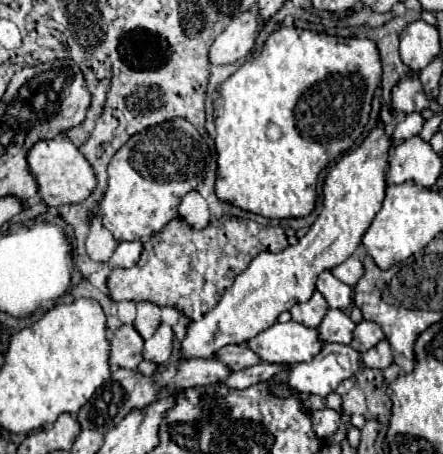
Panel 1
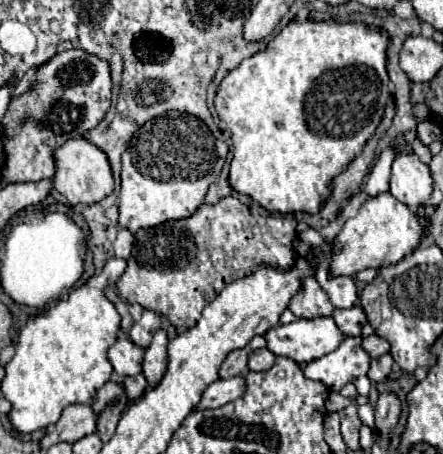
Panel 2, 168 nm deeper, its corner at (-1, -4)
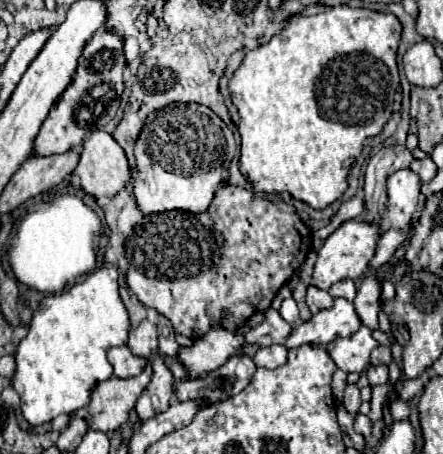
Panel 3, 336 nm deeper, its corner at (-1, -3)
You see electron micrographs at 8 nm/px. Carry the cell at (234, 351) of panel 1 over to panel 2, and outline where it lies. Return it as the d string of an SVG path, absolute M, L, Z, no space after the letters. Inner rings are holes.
M258 349L250 355L248 369L250 371L266 371L274 365L274 361L276 361L276 355L270 349Z

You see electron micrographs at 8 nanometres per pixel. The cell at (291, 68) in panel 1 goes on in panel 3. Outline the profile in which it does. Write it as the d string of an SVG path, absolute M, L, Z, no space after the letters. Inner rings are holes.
M336 6L336 8L328 8L322 14L300 16L296 22L288 22L280 34L272 36L270 42L258 46L256 50L250 50L244 56L240 68L234 72L232 80L228 82L228 92L230 92L230 100L236 106L238 116L240 116L240 120L236 122L236 128L242 138L242 154L240 154L238 168L240 168L240 174L244 178L248 178L248 182L252 184L252 188L256 192L264 192L264 194L288 192L292 198L306 202L308 206L312 206L316 210L324 210L326 206L330 206L334 200L338 200L344 194L344 190L348 188L346 176L348 176L354 160L360 156L364 140L368 136L380 134L384 124L392 116L392 100L394 100L394 92L398 88L396 50L398 50L398 42L400 42L400 32L402 32L402 26L396 20L396 16L392 16L392 14L382 14L382 12L364 10L364 8Z

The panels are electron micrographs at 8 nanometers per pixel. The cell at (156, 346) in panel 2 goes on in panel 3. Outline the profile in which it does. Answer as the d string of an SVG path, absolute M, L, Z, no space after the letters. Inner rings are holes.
M154 352L148 358L148 362L152 366L152 380L136 404L136 412L138 412L140 420L148 420L148 418L164 412L164 408L168 408L172 392L174 392L174 376L172 376L172 370L168 368L168 364L164 362L164 356L160 352Z

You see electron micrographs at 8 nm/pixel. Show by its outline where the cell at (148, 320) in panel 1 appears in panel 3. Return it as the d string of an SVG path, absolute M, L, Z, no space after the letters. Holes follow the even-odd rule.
M142 320L138 328L130 330L130 338L126 342L126 346L142 358L148 358L152 352L156 352L158 348L158 336L156 336L156 324Z

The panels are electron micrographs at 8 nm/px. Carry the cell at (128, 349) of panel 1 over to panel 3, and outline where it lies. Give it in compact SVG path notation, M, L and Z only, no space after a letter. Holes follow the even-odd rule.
M116 346L108 350L108 362L114 366L114 376L132 378L144 370L148 360L134 356L128 346Z

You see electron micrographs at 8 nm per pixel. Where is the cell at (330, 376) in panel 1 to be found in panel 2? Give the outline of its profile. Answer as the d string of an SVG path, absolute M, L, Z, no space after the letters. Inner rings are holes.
M346 337L340 347L316 361L310 361L304 375L314 381L322 381L330 391L340 391L346 383L370 369L370 357L360 345L362 337Z

